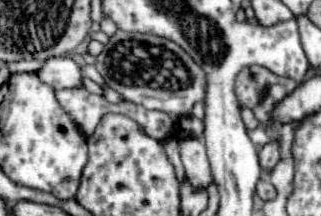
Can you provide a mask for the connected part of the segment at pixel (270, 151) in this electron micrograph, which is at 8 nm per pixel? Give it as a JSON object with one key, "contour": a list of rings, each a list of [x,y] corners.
{"contour":[[[272,139],[270,143],[262,145],[258,157],[260,157],[260,165],[262,165],[262,169],[270,175],[272,169],[276,167],[276,163],[280,161],[280,139]]]}

